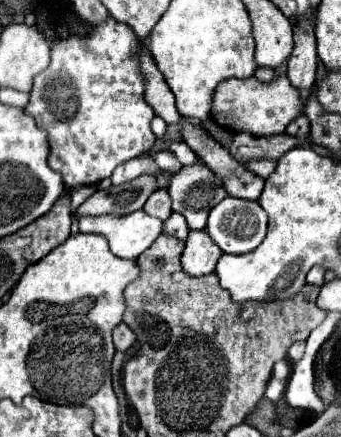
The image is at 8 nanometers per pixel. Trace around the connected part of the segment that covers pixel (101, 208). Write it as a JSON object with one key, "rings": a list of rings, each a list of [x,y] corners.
{"rings":[[[140,175],[128,183],[112,185],[108,189],[92,193],[78,209],[76,217],[82,215],[114,215],[124,217],[144,207],[146,199],[156,191],[154,175]]]}

